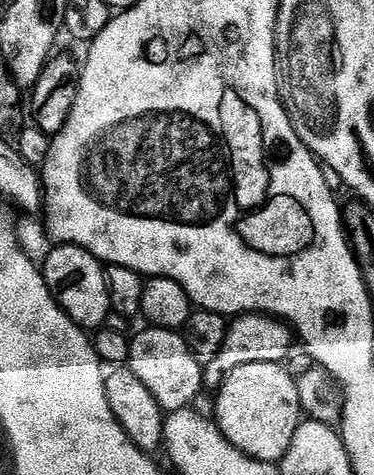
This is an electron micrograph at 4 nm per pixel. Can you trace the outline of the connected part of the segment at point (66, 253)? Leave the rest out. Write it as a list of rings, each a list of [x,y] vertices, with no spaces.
[[[60,244],[52,247],[52,252],[44,260],[41,260],[41,271],[53,298],[63,309],[65,315],[73,321],[76,326],[84,330],[98,330],[107,322],[107,315],[111,313],[111,299],[109,298],[109,286],[107,285],[107,273],[102,260],[85,249],[78,248],[75,244]]]

